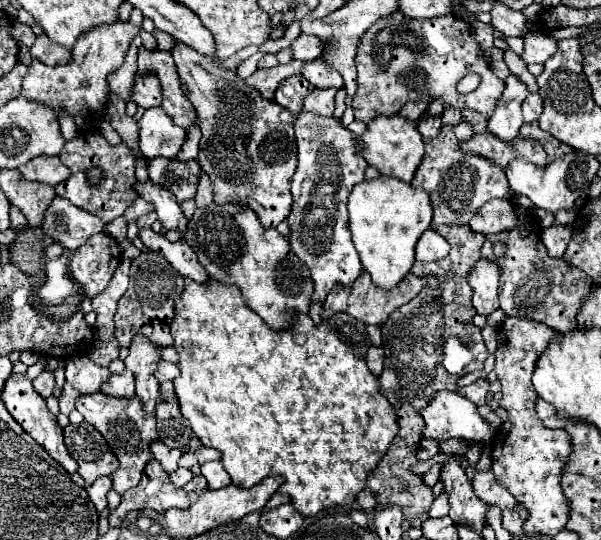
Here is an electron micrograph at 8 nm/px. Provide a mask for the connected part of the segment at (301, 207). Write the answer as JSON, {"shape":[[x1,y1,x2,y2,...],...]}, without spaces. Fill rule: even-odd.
{"shape":[[300,111,296,115,292,127,294,127,296,145,298,145,298,167,296,167,296,173,292,177,294,205,292,205,292,213,288,215,288,225,292,229,290,245,292,245,292,251,300,257,300,261,304,261,310,269,310,275,312,275,312,281,314,281,312,301,324,301,324,297,328,295,328,291,332,287,352,285,352,281,356,281,356,277,362,271,360,257,358,257,358,253,354,249,354,243,350,239,346,201,348,201,348,195,350,195,352,187,358,181,364,181,364,169,368,167,368,163,360,155,356,155,356,151,354,151,358,137,352,131,346,131,334,117,322,117,318,113],[310,207,322,207,328,213,326,215,304,215,304,213,308,213]]}

